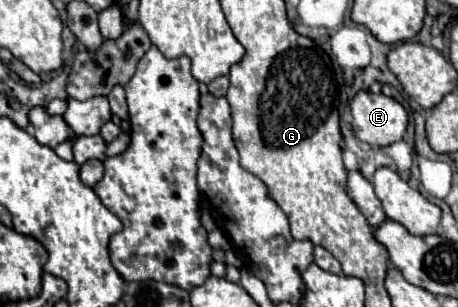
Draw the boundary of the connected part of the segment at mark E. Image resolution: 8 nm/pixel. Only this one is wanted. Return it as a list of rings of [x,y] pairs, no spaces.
[[[358,91],[356,97],[350,103],[350,113],[352,113],[354,135],[362,143],[368,143],[370,147],[386,147],[390,143],[400,141],[402,135],[406,133],[406,127],[408,127],[406,109],[398,101],[394,101],[394,99],[390,99],[390,97],[382,95],[382,93],[374,95],[370,91]]]

